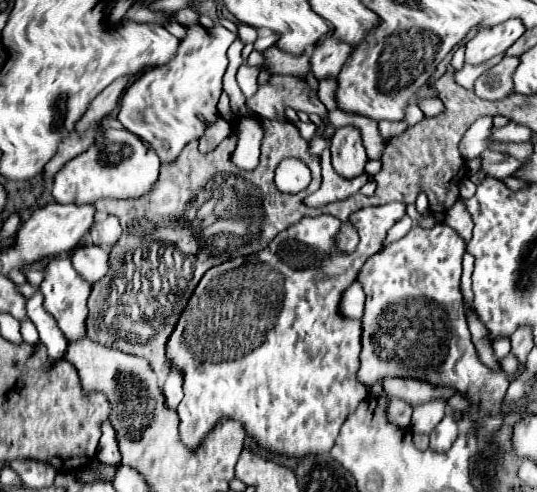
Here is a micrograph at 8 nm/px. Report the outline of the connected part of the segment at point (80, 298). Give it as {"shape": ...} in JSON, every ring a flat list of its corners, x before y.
{"shape":[[52,258,46,268,44,268,44,280,40,284,40,290,44,294,44,304,46,304,46,310,56,318,60,330,64,332,64,336,68,340,78,340,78,338,84,338,86,330,84,330,84,320,86,320,86,314,88,314,88,308,86,308,86,300,88,300,88,294,90,294,90,284,74,270,70,258]]}

